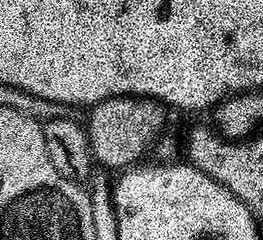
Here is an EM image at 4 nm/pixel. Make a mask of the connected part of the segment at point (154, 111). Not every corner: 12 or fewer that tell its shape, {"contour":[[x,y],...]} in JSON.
{"contour":[[112,97],[92,106],[89,150],[124,171],[165,125],[150,97]]}

